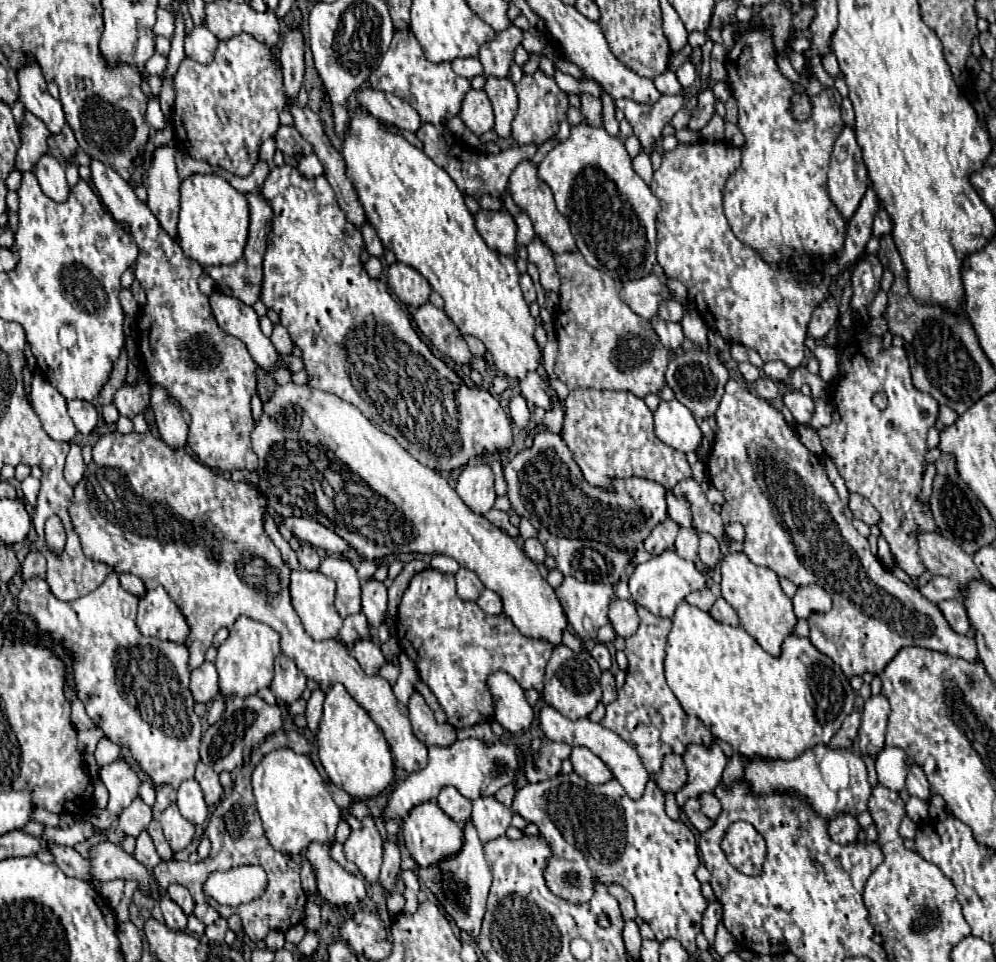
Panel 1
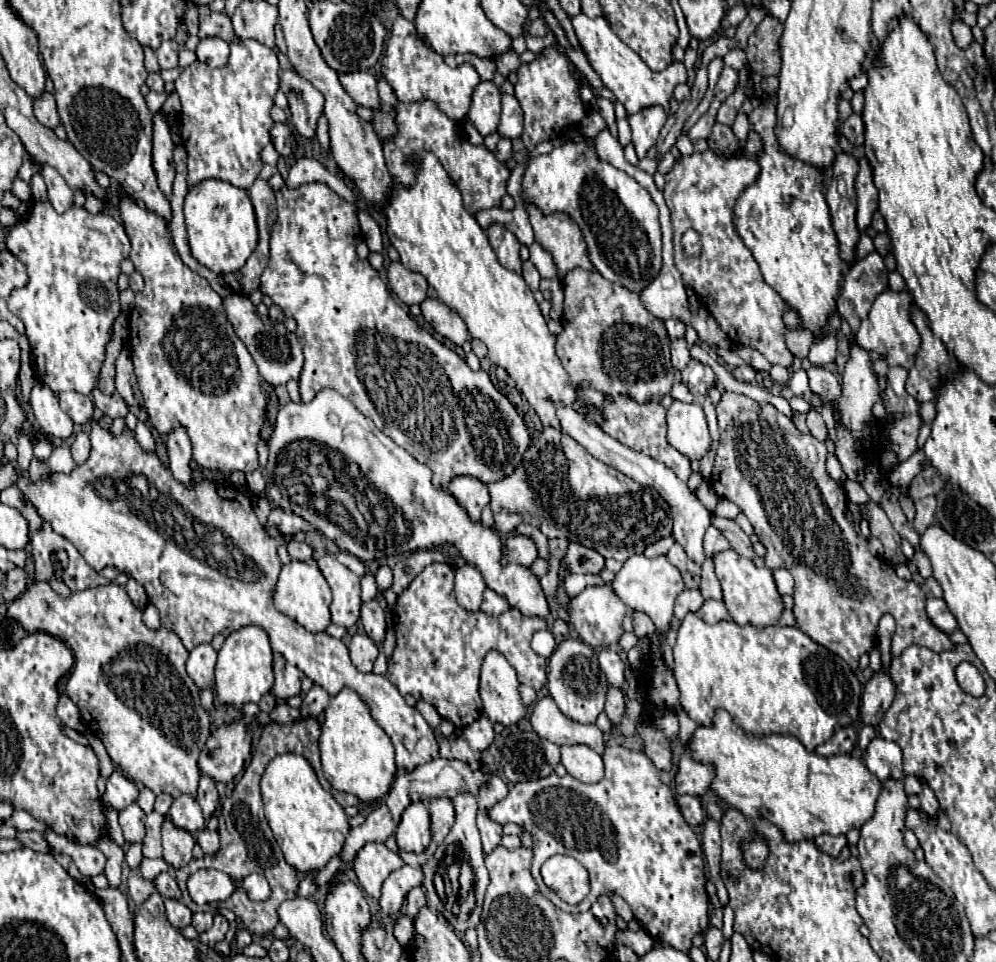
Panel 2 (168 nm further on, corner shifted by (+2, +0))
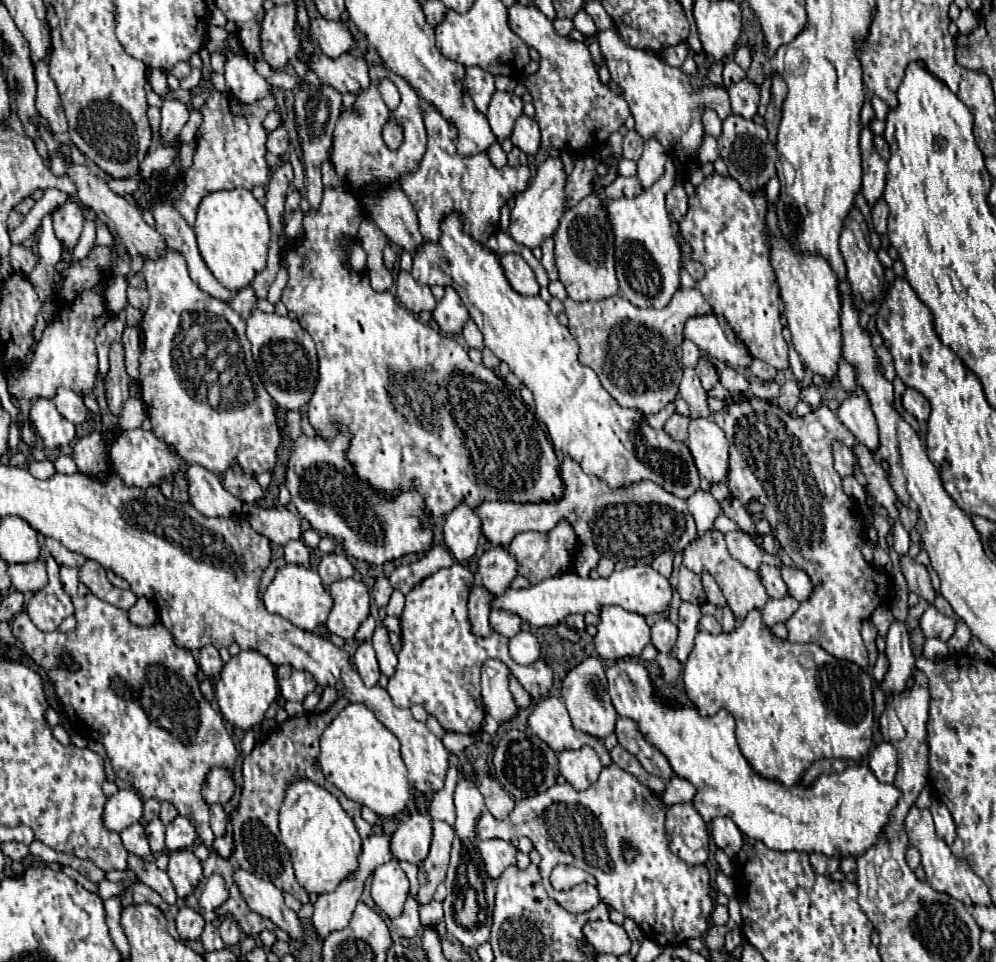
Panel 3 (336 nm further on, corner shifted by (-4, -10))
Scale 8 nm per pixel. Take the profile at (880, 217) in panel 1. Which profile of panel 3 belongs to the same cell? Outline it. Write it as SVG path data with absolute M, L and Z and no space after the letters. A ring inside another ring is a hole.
M883 197L871 207L871 217L873 217L873 227L875 227L875 231L877 231L879 235L885 233L885 231L887 231L887 217L889 217L889 213L887 213L887 203L885 203Z

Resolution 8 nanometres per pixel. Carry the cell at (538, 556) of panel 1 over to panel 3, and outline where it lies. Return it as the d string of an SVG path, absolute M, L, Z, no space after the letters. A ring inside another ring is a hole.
M493 547L477 559L477 575L487 591L503 593L517 577L517 565L505 547Z

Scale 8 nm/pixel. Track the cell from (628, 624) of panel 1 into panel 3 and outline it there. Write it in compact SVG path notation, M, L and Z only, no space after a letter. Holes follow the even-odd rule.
M663 619L663 621L659 621L659 623L655 623L655 625L651 627L653 645L655 645L659 651L669 653L669 651L673 649L675 641L677 641L677 633L679 633L677 625L671 623L669 619Z

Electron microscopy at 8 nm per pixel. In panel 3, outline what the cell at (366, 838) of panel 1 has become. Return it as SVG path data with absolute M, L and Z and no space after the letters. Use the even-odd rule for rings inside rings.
M397 859L379 865L373 871L373 901L381 911L385 911L391 919L403 913L403 905L409 897L409 879L399 867Z

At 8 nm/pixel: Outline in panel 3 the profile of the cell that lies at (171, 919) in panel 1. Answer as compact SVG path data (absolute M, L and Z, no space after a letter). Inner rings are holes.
M183 905L175 917L177 921L177 933L181 939L185 941L199 941L203 927L205 927L205 919L199 915L199 911Z

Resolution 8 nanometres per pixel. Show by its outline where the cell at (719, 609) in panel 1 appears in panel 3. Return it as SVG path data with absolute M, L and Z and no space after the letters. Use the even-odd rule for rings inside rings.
M703 615L701 621L699 621L699 631L707 631L707 633L713 633L713 635L719 635L721 633L721 625L717 623L717 619L713 615Z

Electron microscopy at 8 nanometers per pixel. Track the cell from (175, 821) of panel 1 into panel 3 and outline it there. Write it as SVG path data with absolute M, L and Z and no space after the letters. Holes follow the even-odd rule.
M181 849L175 853L169 853L169 867L167 873L175 885L177 897L185 899L189 895L193 895L199 879L203 877L203 869L201 863L195 859L193 851L189 849Z

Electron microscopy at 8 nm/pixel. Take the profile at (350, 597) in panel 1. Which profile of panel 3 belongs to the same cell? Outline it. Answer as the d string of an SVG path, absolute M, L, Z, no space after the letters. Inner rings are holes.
M343 579L329 587L329 595L333 599L333 607L325 627L351 643L359 625L369 615L369 591L361 581Z

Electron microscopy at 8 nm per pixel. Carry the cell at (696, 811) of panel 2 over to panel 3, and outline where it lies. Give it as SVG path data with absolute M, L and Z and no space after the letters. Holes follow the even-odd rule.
M679 803L667 809L665 833L671 851L689 867L707 863L709 833L703 817L699 817L693 803Z

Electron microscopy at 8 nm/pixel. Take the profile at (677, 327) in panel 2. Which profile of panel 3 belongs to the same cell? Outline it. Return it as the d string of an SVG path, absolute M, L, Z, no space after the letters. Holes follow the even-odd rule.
M685 339L685 341L683 341L683 365L685 365L685 367L695 367L697 361L699 361L699 357L701 357L699 347L697 347L693 341Z

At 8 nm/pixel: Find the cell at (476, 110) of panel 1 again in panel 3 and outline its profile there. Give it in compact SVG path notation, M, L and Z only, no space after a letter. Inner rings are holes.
M497 91L489 103L487 119L491 123L493 133L497 135L497 141L501 143L507 139L513 131L515 121L523 115L523 101L515 93L501 93Z

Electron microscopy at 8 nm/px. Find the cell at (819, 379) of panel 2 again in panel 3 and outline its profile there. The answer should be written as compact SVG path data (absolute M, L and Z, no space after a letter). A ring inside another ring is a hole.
M811 385L811 387L807 387L807 389L801 391L801 401L805 401L807 405L811 405L813 409L817 409L821 405L821 401L823 401L823 395L821 395L821 391L817 387Z

